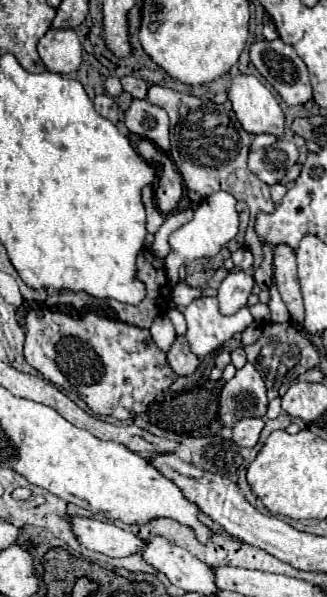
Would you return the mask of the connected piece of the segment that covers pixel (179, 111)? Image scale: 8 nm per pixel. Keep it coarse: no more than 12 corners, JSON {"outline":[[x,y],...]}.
{"outline":[[160,85],[170,155],[188,197],[228,191],[250,207],[246,247],[262,263],[256,215],[270,187],[252,171],[254,135],[226,105]]}

